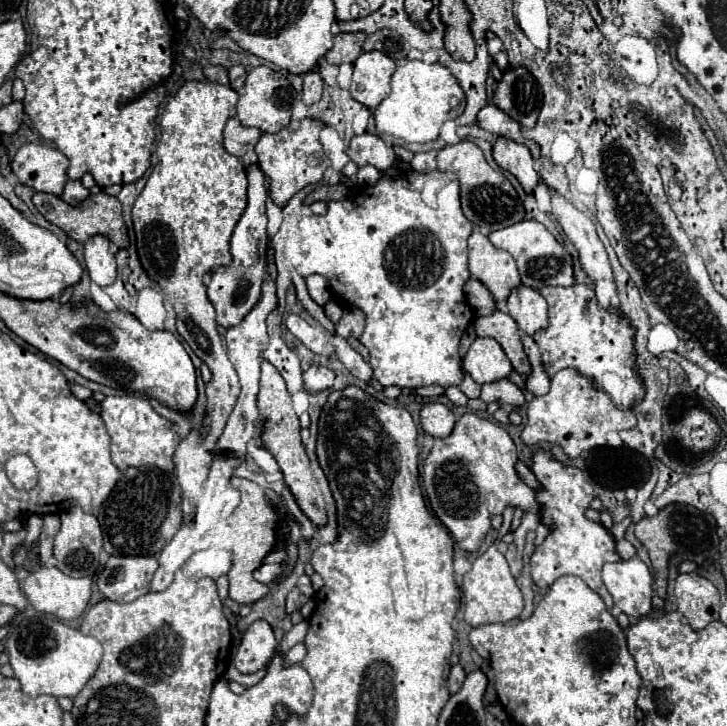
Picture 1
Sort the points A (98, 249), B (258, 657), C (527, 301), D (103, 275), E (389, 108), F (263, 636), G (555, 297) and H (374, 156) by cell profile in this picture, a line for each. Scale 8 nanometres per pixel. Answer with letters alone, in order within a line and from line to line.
A D
B F
C
E
G
H

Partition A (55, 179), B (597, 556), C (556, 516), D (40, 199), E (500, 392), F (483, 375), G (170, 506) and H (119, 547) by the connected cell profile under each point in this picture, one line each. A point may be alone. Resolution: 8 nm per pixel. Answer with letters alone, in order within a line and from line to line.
A
B C
D
E
F
G H

